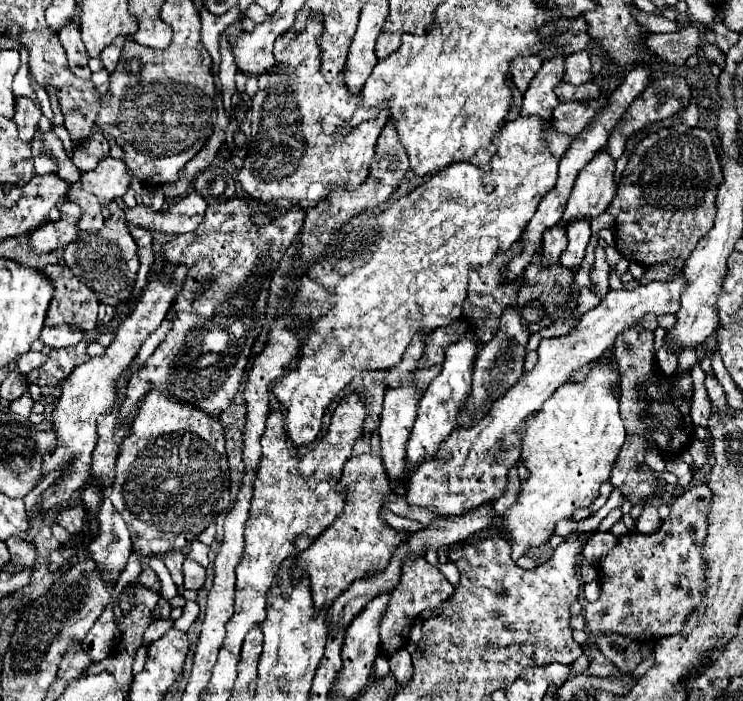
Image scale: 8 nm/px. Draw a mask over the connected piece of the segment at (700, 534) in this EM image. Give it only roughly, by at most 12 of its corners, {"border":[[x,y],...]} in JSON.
{"border":[[693,486],[655,534],[627,534],[585,606],[589,674],[617,670],[595,636],[679,634],[703,606],[711,490]]}

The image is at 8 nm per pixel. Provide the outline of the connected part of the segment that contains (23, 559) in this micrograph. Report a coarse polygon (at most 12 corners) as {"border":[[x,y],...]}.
{"border":[[17,536],[6,540],[17,568],[30,568],[37,559],[33,541]]}

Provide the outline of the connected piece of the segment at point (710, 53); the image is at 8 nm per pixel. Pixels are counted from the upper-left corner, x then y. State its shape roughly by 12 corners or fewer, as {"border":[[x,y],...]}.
{"border":[[703,44],[705,58],[725,66],[725,54],[711,44]]}

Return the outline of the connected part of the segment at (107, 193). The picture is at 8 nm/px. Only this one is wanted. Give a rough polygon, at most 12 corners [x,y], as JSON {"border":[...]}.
{"border":[[101,160],[81,176],[103,210],[129,188],[125,162]]}

